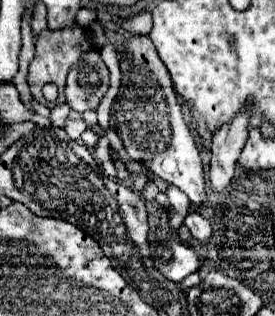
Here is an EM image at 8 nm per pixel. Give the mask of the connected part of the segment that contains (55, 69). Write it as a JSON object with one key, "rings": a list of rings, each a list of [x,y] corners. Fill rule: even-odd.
{"rings":[[[74,23],[74,25],[70,25],[68,29],[56,29],[56,31],[44,29],[44,31],[38,35],[38,39],[36,39],[36,55],[34,55],[34,59],[30,61],[30,73],[28,73],[28,85],[30,85],[30,91],[32,91],[34,99],[36,99],[38,103],[46,105],[48,109],[54,109],[54,107],[66,103],[66,97],[64,97],[64,93],[62,93],[62,91],[64,91],[64,83],[66,83],[66,75],[68,75],[70,67],[76,65],[76,61],[80,61],[80,57],[82,57],[84,53],[92,51],[92,49],[96,49],[96,47],[94,47],[92,41],[90,41],[90,29],[88,29],[88,27],[80,27],[78,23]],[[46,83],[56,83],[58,89],[60,89],[60,95],[58,95],[58,99],[56,99],[54,103],[46,101],[44,95],[42,95],[42,87],[44,87]]]}

